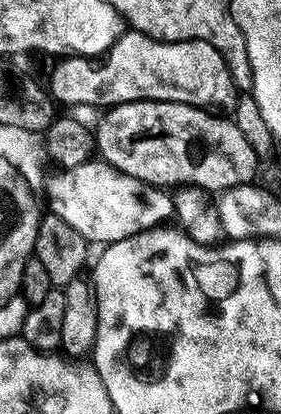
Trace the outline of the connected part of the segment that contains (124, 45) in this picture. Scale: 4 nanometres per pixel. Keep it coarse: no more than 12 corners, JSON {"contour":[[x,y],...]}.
{"contour":[[125,30],[104,59],[66,56],[58,105],[162,100],[225,116],[241,97],[202,40]]}

